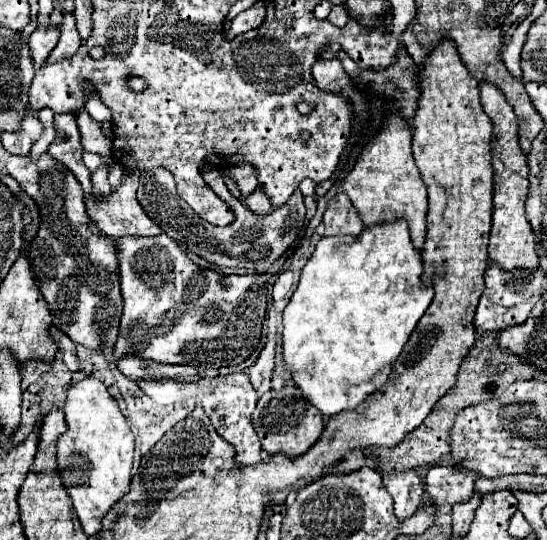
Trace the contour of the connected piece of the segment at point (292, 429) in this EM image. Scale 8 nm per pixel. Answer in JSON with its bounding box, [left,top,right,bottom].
[253,385,323,457]

